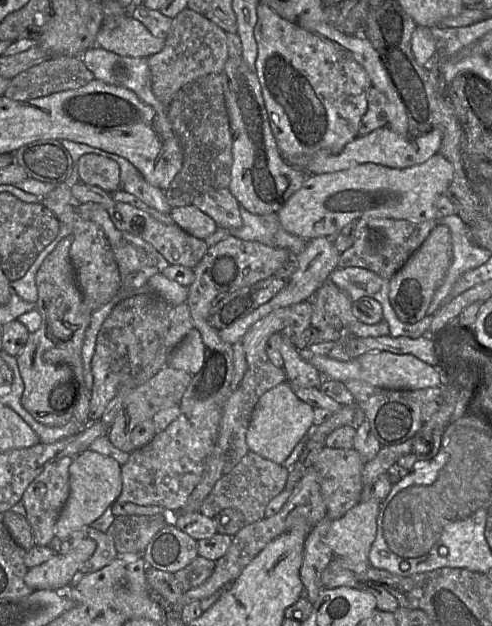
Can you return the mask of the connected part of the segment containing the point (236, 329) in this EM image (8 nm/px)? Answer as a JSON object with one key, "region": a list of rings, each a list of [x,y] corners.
{"region":[[[318,237],[308,241],[306,248],[297,256],[297,270],[292,277],[287,281],[286,286],[277,293],[270,301],[261,305],[252,313],[236,322],[229,328],[219,330],[220,338],[230,345],[235,344],[248,329],[257,321],[264,318],[275,309],[283,307],[291,307],[294,304],[302,301],[310,300],[322,284],[329,279],[330,273],[338,267],[338,262],[341,253],[339,253],[335,245],[325,237]]]}

